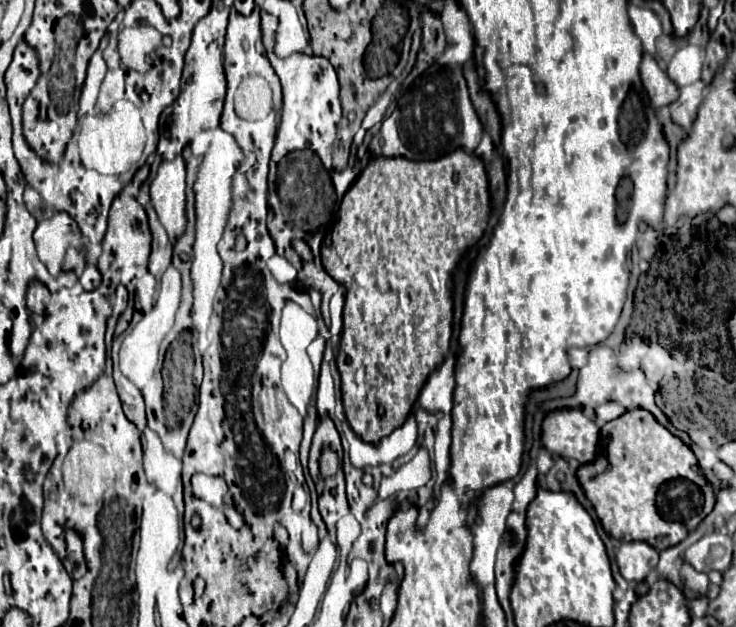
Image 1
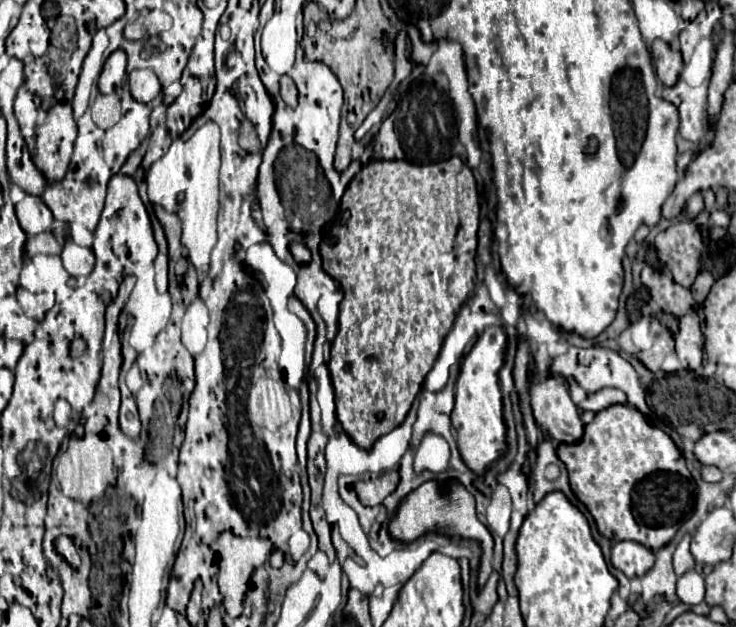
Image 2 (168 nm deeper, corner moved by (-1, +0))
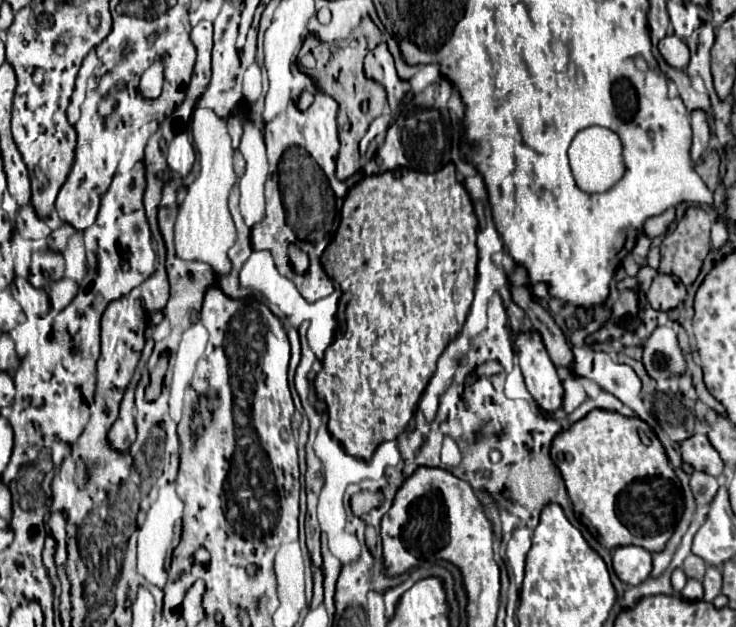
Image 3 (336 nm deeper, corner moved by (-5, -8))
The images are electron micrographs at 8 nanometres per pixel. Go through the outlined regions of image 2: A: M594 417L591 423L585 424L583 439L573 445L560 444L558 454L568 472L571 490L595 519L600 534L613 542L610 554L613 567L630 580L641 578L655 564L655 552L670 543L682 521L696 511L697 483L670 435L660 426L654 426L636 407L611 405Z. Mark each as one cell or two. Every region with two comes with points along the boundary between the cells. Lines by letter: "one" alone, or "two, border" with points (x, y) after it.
A: two, border (613, 543), (620, 540), (635, 540), (654, 552)

